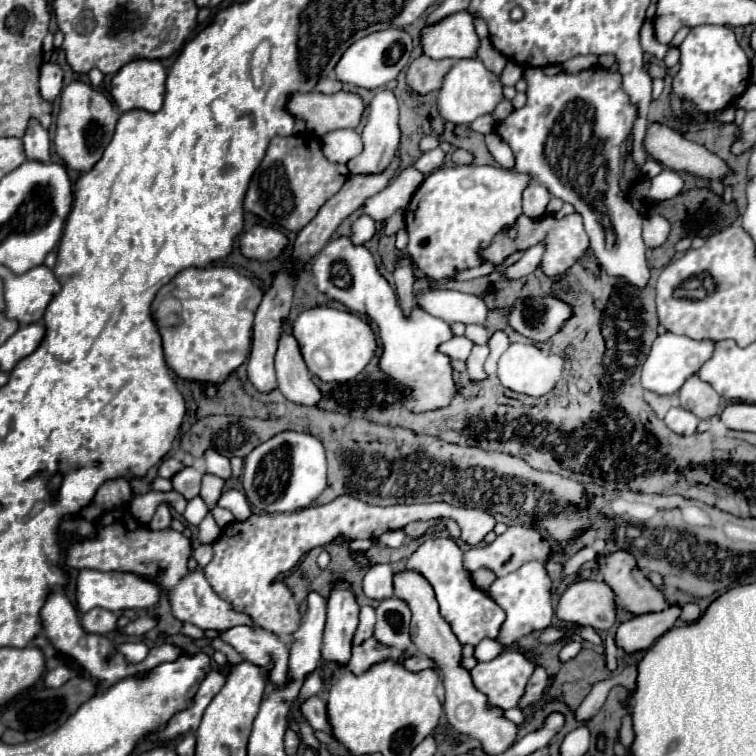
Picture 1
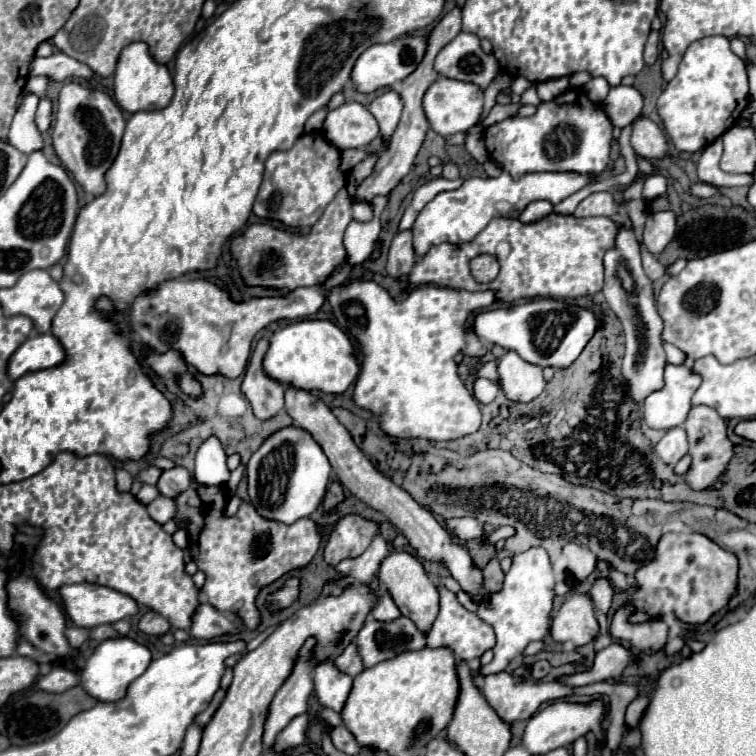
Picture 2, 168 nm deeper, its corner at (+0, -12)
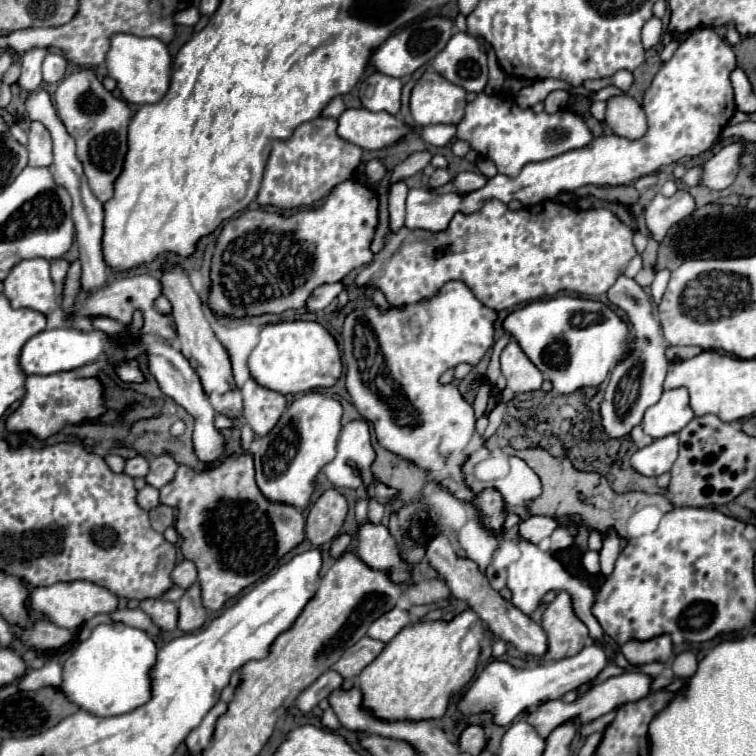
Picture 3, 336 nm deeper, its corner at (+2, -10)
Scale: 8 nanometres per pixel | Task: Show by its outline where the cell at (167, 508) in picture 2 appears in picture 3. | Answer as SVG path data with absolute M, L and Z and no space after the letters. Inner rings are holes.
M145 486L143 490L139 490L137 494L137 504L145 510L153 510L157 508L161 502L159 502L159 490L153 488L153 486Z

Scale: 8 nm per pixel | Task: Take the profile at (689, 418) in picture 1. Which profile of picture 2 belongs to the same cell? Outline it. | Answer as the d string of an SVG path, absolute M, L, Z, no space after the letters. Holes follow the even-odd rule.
M681 426L667 430L667 434L657 442L655 454L669 466L675 466L687 454L687 434Z

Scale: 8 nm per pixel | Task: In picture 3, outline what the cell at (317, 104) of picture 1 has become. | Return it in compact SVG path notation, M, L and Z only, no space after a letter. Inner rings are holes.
M347 108L339 116L337 134L361 146L363 150L381 150L387 144L397 142L409 132L409 126L403 120L397 120L385 112L371 112L367 108Z

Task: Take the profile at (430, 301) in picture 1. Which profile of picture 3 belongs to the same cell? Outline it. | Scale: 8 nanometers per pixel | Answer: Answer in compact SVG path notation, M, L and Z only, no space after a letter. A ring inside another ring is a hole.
M555 296L529 302L503 320L503 330L521 346L527 358L553 382L559 394L573 394L581 386L599 386L611 368L625 358L629 328L605 304Z

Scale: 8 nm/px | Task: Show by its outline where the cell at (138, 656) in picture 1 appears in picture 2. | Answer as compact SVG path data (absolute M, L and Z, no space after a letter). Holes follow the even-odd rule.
M127 636L107 638L85 660L85 666L79 672L81 686L89 696L93 696L99 702L117 702L125 696L127 686L147 670L149 662L151 662L151 652L147 646Z

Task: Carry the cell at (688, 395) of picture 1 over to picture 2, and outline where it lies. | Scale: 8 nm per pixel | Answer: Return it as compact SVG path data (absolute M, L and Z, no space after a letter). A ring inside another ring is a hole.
M693 406L685 424L687 432L687 442L689 442L689 456L691 456L691 466L685 472L687 486L691 490L719 490L719 484L723 484L723 476L727 472L729 460L735 456L733 452L733 442L727 438L727 422L709 406Z

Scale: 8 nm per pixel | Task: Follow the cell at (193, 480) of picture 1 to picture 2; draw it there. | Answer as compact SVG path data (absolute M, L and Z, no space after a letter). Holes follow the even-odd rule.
M175 466L171 470L163 470L155 486L157 486L159 494L175 498L177 494L181 494L183 490L189 488L189 482L191 482L191 472L185 470L183 466Z

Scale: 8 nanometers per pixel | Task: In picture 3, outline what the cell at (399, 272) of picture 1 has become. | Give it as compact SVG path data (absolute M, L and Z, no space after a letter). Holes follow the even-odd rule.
M397 182L391 188L389 196L389 216L391 216L391 230L399 232L405 226L405 198L407 198L405 182Z

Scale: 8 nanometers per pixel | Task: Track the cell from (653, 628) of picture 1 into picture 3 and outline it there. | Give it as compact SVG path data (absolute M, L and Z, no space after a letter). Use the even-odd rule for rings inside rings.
M599 644L583 648L577 656L555 660L549 664L541 662L533 668L521 668L521 670L515 670L507 662L493 660L491 664L487 664L487 668L481 672L481 676L469 686L465 698L459 704L459 710L463 714L479 714L479 712L485 712L487 704L491 704L493 706L491 708L493 722L499 726L507 726L523 710L533 710L533 708L545 704L547 700L557 700L563 694L577 690L581 684L591 682L595 676L601 674L601 670L605 666L607 666L607 654L603 652L603 648Z

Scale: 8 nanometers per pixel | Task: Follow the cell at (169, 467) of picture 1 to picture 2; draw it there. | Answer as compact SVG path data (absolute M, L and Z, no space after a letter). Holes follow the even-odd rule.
M147 466L147 468L143 468L143 470L141 470L133 480L130 491L131 494L136 497L142 484L155 484L155 482L159 480L159 476L161 476L161 470L159 470L159 468L155 468L155 466Z

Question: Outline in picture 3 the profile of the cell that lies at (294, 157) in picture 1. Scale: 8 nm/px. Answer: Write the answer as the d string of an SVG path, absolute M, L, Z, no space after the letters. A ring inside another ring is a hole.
M317 116L315 120L297 126L289 140L273 142L257 202L261 206L275 206L279 210L309 208L325 198L337 184L353 178L355 168L361 164L363 150L339 138L335 128L337 118Z

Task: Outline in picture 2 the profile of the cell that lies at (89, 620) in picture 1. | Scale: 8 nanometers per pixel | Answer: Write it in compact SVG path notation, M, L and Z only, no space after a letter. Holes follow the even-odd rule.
M69 626L69 628L65 630L65 636L67 636L71 648L79 648L79 646L87 640L89 630L87 630L87 628L77 628L77 626Z

